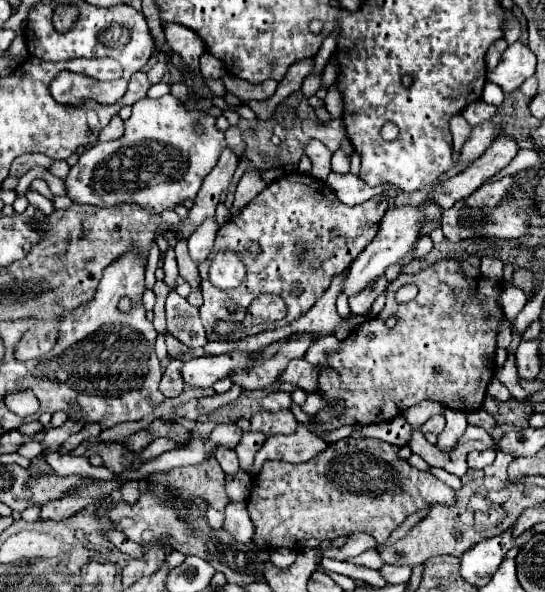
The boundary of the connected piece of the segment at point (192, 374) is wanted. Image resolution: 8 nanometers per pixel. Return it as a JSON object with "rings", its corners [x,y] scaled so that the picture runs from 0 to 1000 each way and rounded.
{"rings":[[[426,595],[407,601],[371,601],[338,611],[330,632],[345,652],[385,655],[396,642],[422,635],[426,622],[448,622],[462,611],[466,595]]]}

